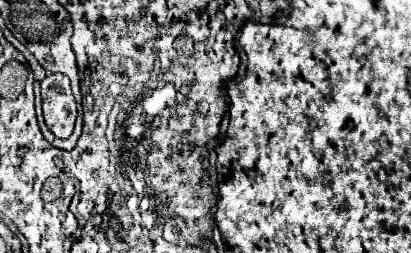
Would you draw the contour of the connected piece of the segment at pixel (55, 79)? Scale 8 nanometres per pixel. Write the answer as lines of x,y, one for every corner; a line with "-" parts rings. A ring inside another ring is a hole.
47,74
47,78
41,82
41,98
47,128
57,138
69,138
77,116
69,78
65,74

